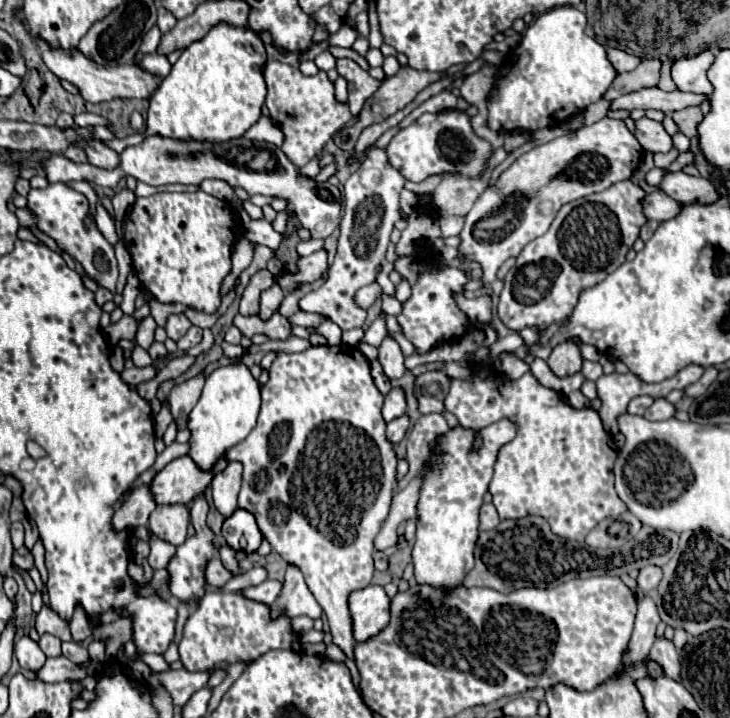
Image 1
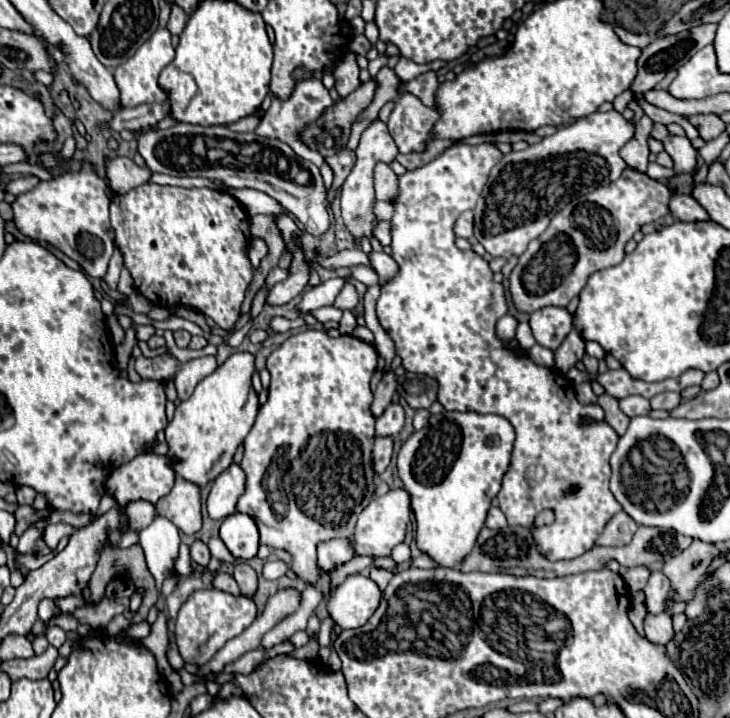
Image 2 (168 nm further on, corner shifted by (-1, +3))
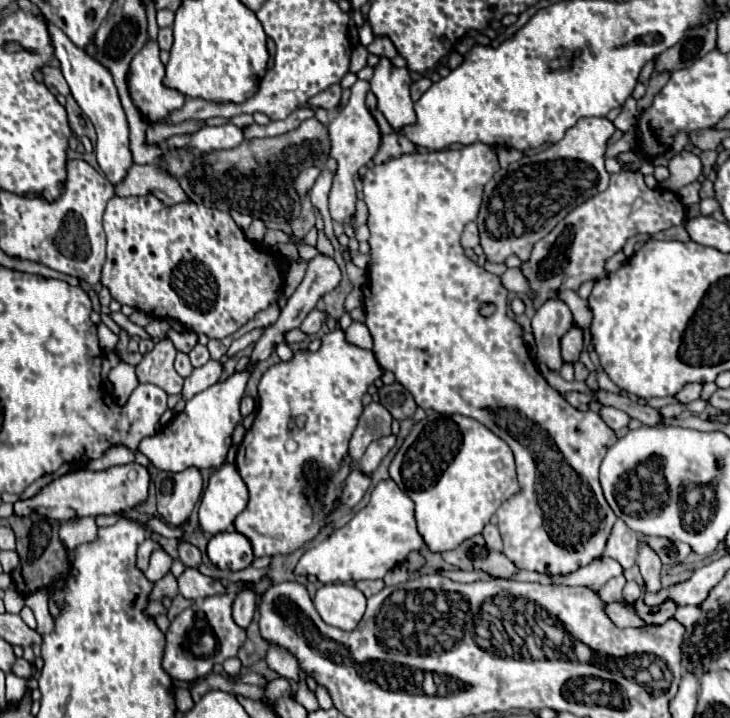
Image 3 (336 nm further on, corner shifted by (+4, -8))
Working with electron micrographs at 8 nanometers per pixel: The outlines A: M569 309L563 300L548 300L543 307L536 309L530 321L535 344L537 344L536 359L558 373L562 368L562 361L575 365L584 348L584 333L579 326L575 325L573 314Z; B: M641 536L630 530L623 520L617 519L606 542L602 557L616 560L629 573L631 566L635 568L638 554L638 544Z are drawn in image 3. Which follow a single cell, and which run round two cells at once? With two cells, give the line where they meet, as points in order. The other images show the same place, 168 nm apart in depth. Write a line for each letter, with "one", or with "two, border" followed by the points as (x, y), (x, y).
A: two, border (574, 325), (560, 338), (559, 355), (562, 360)
B: one

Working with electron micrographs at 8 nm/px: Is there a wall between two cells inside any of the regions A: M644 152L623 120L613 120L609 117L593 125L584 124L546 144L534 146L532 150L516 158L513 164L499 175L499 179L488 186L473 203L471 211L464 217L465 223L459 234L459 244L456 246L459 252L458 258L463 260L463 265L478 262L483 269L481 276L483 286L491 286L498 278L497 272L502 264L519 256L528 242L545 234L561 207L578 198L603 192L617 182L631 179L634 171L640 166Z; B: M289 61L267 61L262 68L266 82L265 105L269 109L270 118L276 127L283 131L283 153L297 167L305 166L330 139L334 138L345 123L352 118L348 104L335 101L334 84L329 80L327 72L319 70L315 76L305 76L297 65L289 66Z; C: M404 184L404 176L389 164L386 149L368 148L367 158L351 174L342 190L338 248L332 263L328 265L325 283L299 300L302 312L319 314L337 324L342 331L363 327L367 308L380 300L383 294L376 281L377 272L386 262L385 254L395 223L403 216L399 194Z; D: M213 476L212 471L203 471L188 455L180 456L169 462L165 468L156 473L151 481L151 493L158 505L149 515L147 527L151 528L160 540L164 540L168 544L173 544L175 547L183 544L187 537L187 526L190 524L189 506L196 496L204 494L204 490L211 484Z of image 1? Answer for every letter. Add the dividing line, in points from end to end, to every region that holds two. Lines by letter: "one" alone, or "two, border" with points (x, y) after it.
A: one
B: one
C: two, border (375, 281), (364, 285), (354, 295), (355, 301), (366, 309)
D: two, border (158, 505), (183, 503), (188, 506)

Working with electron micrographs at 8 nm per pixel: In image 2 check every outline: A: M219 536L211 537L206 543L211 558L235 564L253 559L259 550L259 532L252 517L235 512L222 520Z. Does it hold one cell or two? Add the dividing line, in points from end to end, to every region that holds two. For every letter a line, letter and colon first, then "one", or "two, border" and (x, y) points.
A: two, border (219, 536), (227, 550), (236, 560)

